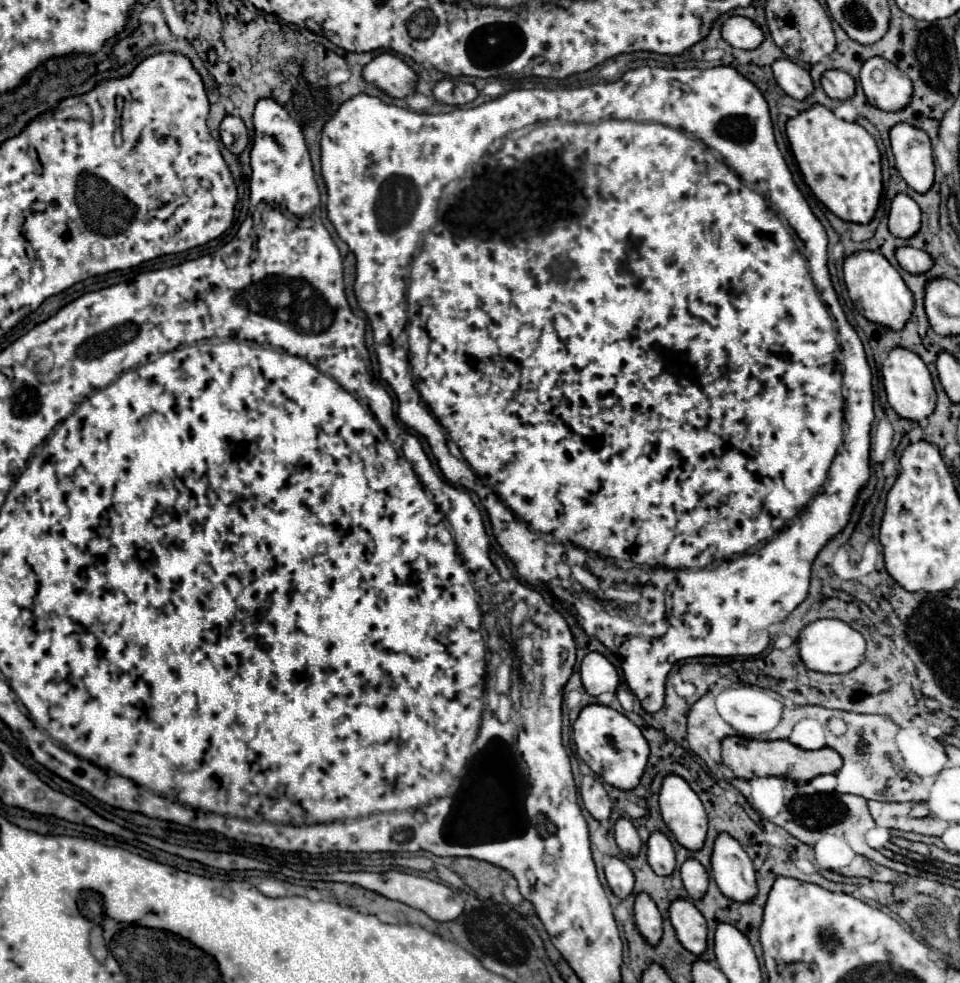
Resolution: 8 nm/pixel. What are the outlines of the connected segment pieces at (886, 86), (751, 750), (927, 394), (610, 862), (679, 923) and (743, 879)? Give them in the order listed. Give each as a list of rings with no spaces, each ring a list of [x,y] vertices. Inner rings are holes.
[[[871,58],[861,68],[861,86],[867,102],[885,112],[897,112],[911,102],[913,84],[905,72],[889,60]]]
[[[727,736],[721,742],[721,760],[723,764],[737,776],[737,778],[757,778],[757,776],[779,776],[789,778],[793,782],[809,782],[815,776],[821,774],[835,774],[843,760],[841,756],[831,748],[819,748],[819,750],[803,750],[789,740],[751,740],[743,736]]]
[[[893,348],[887,360],[883,362],[883,384],[885,384],[885,392],[887,392],[887,400],[891,408],[901,418],[919,422],[933,414],[935,404],[937,404],[935,386],[933,386],[929,368],[923,364],[923,360],[919,360],[919,356],[915,356],[915,352],[905,350],[905,348]]]
[[[607,858],[605,860],[605,876],[607,876],[607,884],[613,890],[613,894],[617,898],[627,898],[629,894],[633,894],[633,872],[631,868],[619,860],[619,858]]]
[[[681,898],[675,900],[669,908],[669,918],[683,948],[701,956],[707,950],[707,922],[693,902]]]
[[[719,834],[711,856],[713,878],[729,900],[747,902],[757,894],[755,868],[747,852],[729,834]]]

